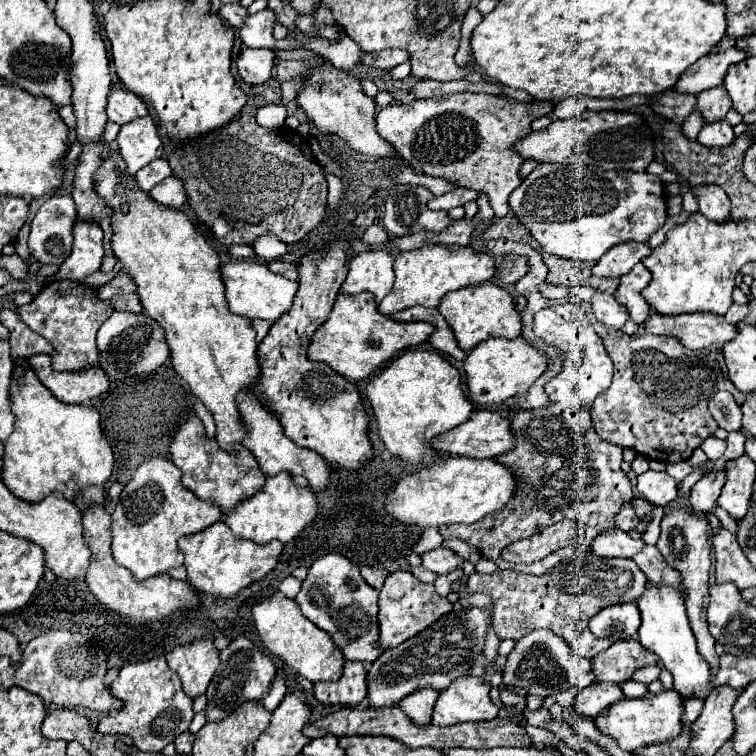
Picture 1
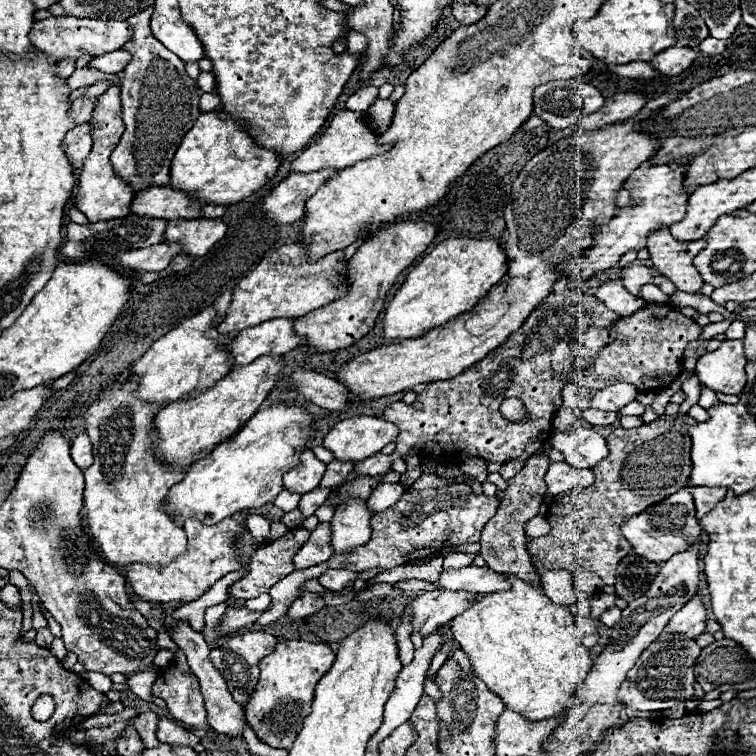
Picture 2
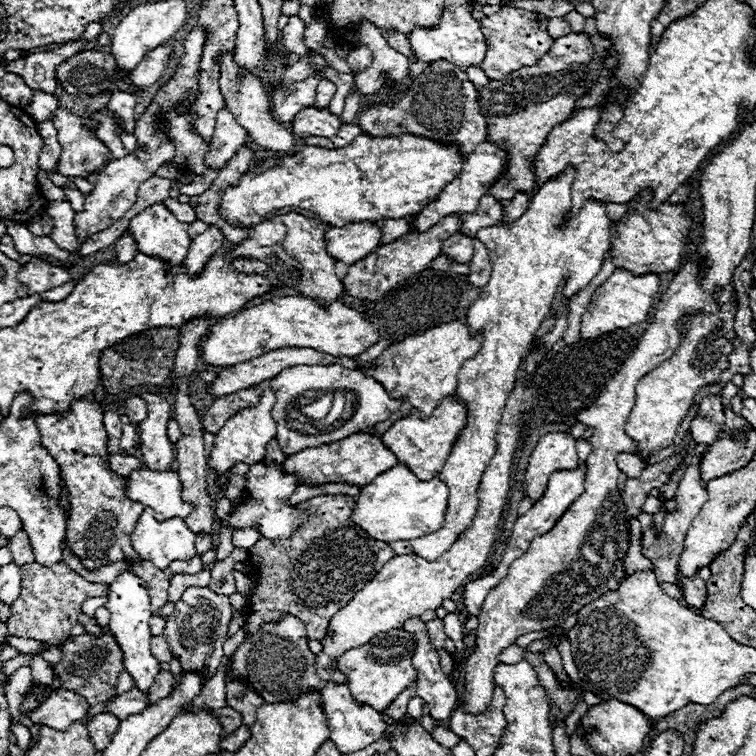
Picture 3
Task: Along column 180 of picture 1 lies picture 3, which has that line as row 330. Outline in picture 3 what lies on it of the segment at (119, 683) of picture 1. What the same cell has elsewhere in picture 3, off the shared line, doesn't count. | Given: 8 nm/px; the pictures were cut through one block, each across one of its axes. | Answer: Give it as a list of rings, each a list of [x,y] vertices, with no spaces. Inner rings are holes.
[[[730,282],[724,286],[724,290],[716,296],[720,300],[722,310],[718,314],[696,314],[688,320],[686,332],[688,336],[680,342],[676,354],[662,362],[658,368],[648,372],[636,386],[636,406],[632,408],[632,414],[626,424],[628,436],[636,440],[638,450],[636,456],[640,456],[644,462],[654,452],[670,446],[676,438],[676,430],[682,424],[682,420],[688,414],[688,406],[692,404],[692,398],[698,394],[700,388],[710,386],[714,382],[720,382],[720,372],[728,368],[728,354],[734,350],[732,342],[734,336],[734,316],[736,306],[732,304],[734,284]]]

